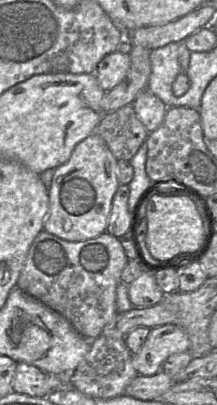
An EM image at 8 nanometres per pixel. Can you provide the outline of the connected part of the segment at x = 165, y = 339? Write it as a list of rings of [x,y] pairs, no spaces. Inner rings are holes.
[[[165,324],[150,329],[139,352],[132,355],[132,364],[138,375],[153,376],[170,355],[188,351],[190,341],[186,332],[177,325]]]

